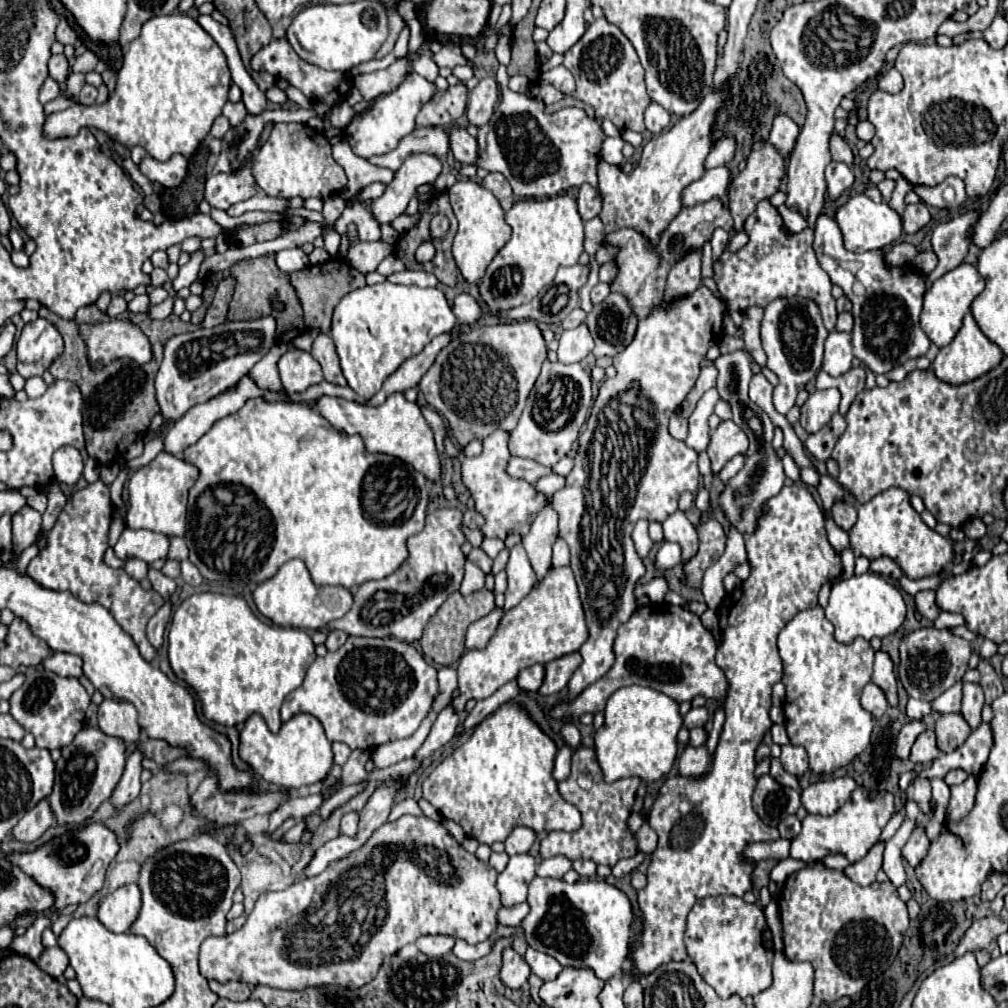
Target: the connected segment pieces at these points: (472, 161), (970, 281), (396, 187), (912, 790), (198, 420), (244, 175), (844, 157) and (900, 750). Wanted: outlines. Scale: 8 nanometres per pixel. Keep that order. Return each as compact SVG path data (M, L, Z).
M453 128L449 132L449 138L451 138L451 152L455 160L477 170L477 160L479 160L477 138L473 138L465 128Z
M959 264L957 268L945 272L941 278L937 278L931 288L925 292L925 302L923 302L923 312L921 312L921 328L925 330L925 334L931 338L933 344L947 346L957 330L961 328L963 316L969 312L969 306L973 302L973 298L977 294L981 294L985 288L985 278L977 272L977 268L973 264Z
M411 154L405 158L403 166L395 172L393 182L387 184L387 190L379 200L373 202L371 210L381 224L391 222L405 212L409 200L417 194L417 188L423 184L433 184L443 170L443 162L433 154Z
M917 776L909 784L909 788L907 788L907 798L909 800L915 800L915 802L921 802L921 810L925 814L929 814L929 810L931 810L931 806L929 806L929 800L931 800L931 784L929 784L929 780Z
M247 374L247 376L243 376L235 386L229 386L229 388L223 390L221 394L217 394L217 396L209 398L207 402L197 404L197 406L193 406L189 412L185 412L185 414L173 424L173 428L167 432L167 436L165 436L165 452L171 452L171 454L175 454L175 456L181 456L183 450L185 450L187 446L195 444L205 432L209 432L211 426L213 426L217 420L221 420L221 418L225 418L225 416L229 416L229 414L235 414L235 412L237 412L247 400L251 400L251 398L263 398L265 402L291 402L291 398L289 398L285 392L275 392L275 390L269 390L269 388L261 388L261 386Z
M249 166L239 174L215 174L209 176L205 186L205 202L211 208L227 210L235 202L243 202L255 194L255 180Z
M837 132L831 134L831 140L829 140L829 150L831 150L831 156L833 160L837 162L845 162L845 164L853 164L853 152L851 148L847 146L847 140L843 136L839 136Z
M909 722L901 728L901 732L895 738L895 758L899 760L907 760L909 758L909 750L917 738L917 734L921 734L925 730L923 722Z

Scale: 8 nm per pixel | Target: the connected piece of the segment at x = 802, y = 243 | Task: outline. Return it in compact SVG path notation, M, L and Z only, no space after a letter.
M761 200L757 204L743 230L749 236L749 242L737 252L723 252L719 260L713 262L713 278L721 296L727 300L729 310L747 312L753 306L765 308L777 298L803 296L819 306L825 328L833 332L837 320L835 298L831 296L831 280L813 252L813 230L805 228L797 234L789 232L777 208L769 200Z

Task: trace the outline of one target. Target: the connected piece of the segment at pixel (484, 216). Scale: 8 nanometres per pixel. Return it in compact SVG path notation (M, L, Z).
M469 178L457 180L455 186L449 188L449 198L451 198L453 212L459 220L459 230L453 240L453 256L455 256L455 262L463 274L463 278L471 284L477 284L483 278L485 268L489 266L493 256L511 238L511 228L503 218L505 212L503 212L501 204L497 202L495 194L491 190L483 188L475 180L469 180Z

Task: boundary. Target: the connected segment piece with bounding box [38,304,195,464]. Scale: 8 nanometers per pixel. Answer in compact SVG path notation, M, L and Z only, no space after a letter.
M95 304L83 306L77 310L73 320L65 320L61 316L57 316L55 312L51 312L45 306L38 311L41 318L49 320L63 336L65 340L65 352L61 358L57 358L57 362L53 362L49 366L49 372L57 378L57 380L71 380L79 386L83 400L85 400L85 408L83 408L83 428L85 428L85 446L87 446L87 454L91 458L95 458L99 464L111 464L115 456L123 456L125 450L129 448L129 444L133 444L137 438L141 438L147 428L149 428L149 420L159 412L159 404L155 398L155 374L159 370L159 362L161 362L161 354L163 354L163 346L165 342L175 336L175 334L183 334L193 330L195 326L185 324L179 316L171 314L165 320L151 320L147 313L132 313L126 310L121 314L121 319L127 319L135 326L141 328L141 332L149 338L151 342L151 350L153 350L153 358L147 364L137 364L135 360L129 358L119 358L113 360L107 366L91 368L91 362L87 358L87 344L83 340L79 326L81 324L97 324L100 322L108 322L111 320L106 312L100 311Z

